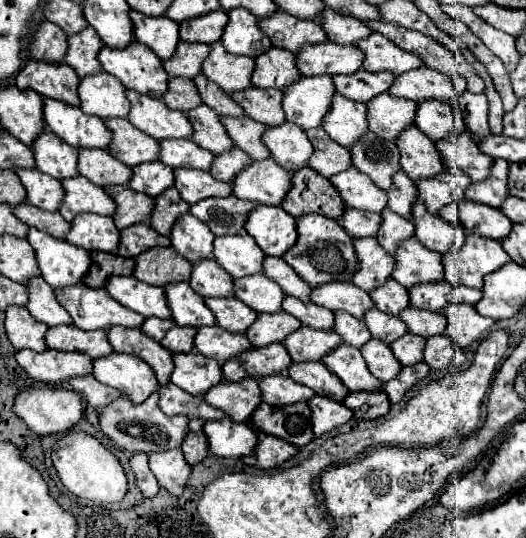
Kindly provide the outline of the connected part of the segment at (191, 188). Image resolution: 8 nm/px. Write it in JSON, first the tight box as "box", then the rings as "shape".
{"box":[174,169,234,205],"shape":[[[174,169],[174,177],[176,177],[174,187],[188,205],[194,205],[196,201],[208,197],[230,197],[234,193],[232,185],[216,181],[208,171]]]}

